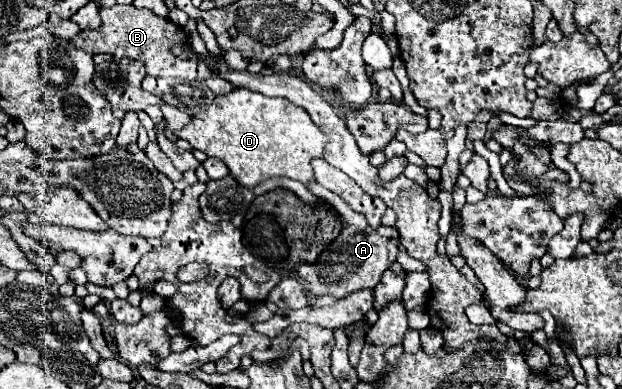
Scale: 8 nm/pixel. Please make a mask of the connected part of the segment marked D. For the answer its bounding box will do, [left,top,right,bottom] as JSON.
[176,88,328,188]

